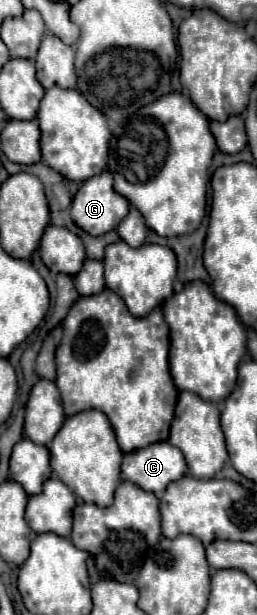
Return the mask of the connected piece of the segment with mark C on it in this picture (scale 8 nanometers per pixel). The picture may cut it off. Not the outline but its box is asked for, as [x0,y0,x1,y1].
[122,441,186,495]

